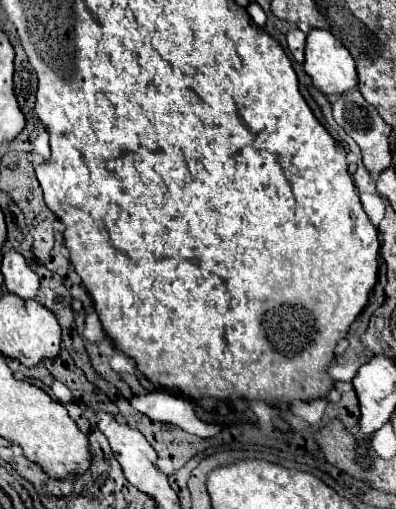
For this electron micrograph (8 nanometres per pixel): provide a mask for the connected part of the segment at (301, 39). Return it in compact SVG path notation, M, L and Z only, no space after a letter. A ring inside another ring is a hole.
M292 29L288 33L288 49L298 63L304 63L304 45L306 45L306 35L300 29Z

